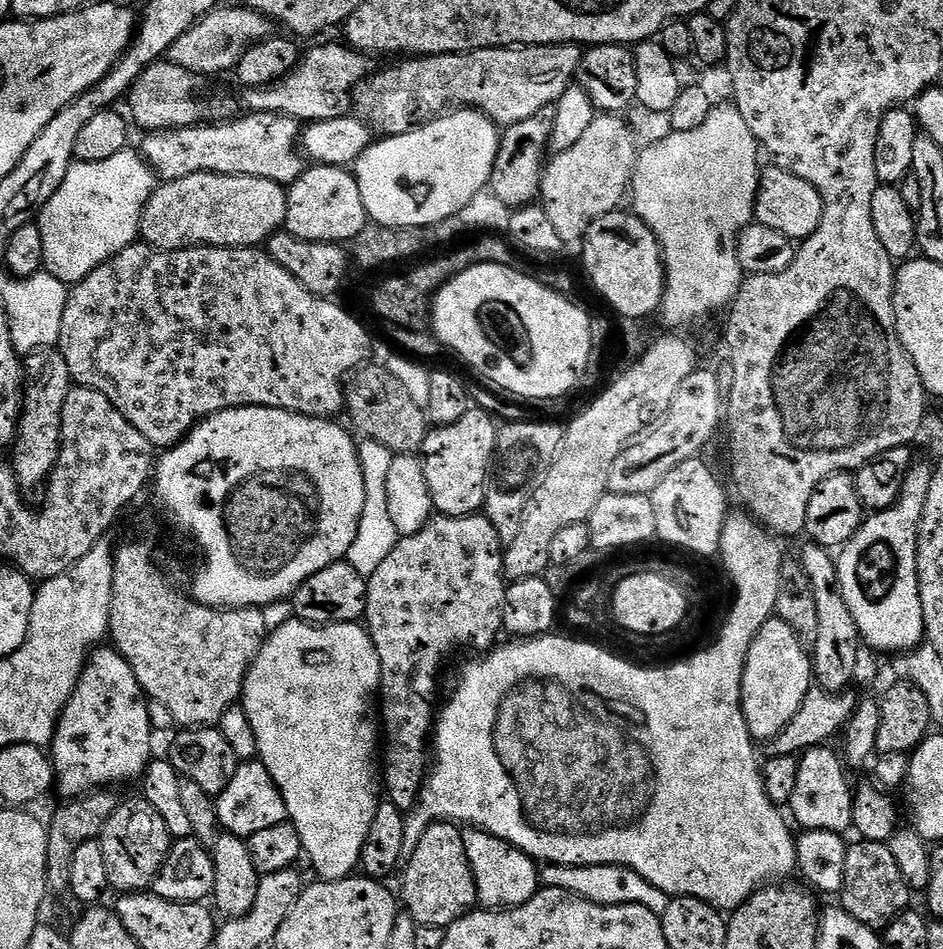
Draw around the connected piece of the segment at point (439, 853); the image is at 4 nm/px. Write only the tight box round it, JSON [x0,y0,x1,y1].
[406,822,478,929]

